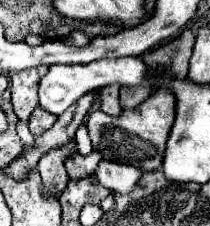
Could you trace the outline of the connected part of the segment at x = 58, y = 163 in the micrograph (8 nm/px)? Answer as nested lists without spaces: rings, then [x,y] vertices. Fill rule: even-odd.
[[[72,139],[70,143],[58,147],[58,149],[50,149],[40,161],[38,161],[38,171],[40,177],[44,181],[44,191],[46,193],[62,193],[68,185],[68,173],[64,169],[64,161],[68,159],[68,155],[76,149],[76,139]]]

